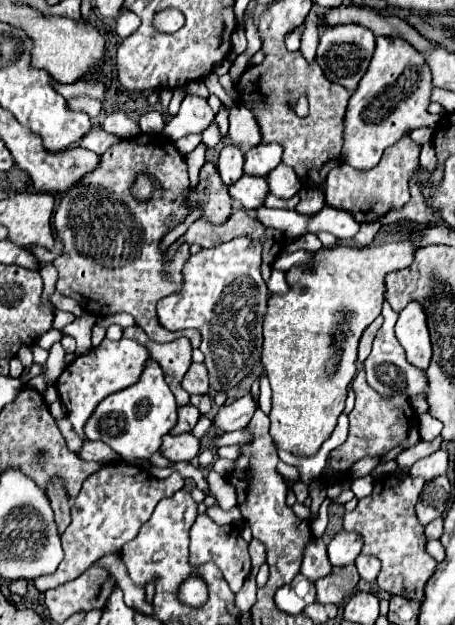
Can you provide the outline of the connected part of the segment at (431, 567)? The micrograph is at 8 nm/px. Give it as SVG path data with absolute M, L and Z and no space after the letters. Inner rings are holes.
M395 475L379 477L373 489L373 495L359 499L359 505L355 511L345 513L343 527L345 531L359 533L365 541L363 553L375 555L381 561L381 571L377 577L377 585L385 589L387 593L403 595L413 601L423 599L425 583L431 579L431 575L437 569L437 561L427 553L425 549L425 535L423 525L417 519L415 503L421 495L425 479L421 477L405 477L401 483L395 479Z

